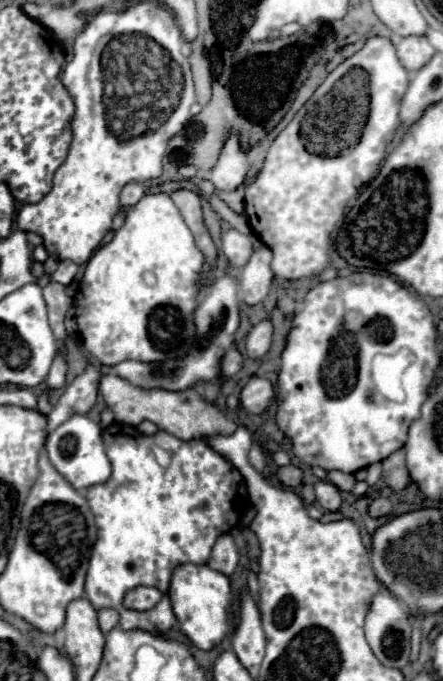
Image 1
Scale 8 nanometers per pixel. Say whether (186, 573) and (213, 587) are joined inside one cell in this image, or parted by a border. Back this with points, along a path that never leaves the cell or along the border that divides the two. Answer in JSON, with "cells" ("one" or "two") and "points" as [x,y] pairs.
{"cells":"one","points":[[177,582],[201,591]]}

